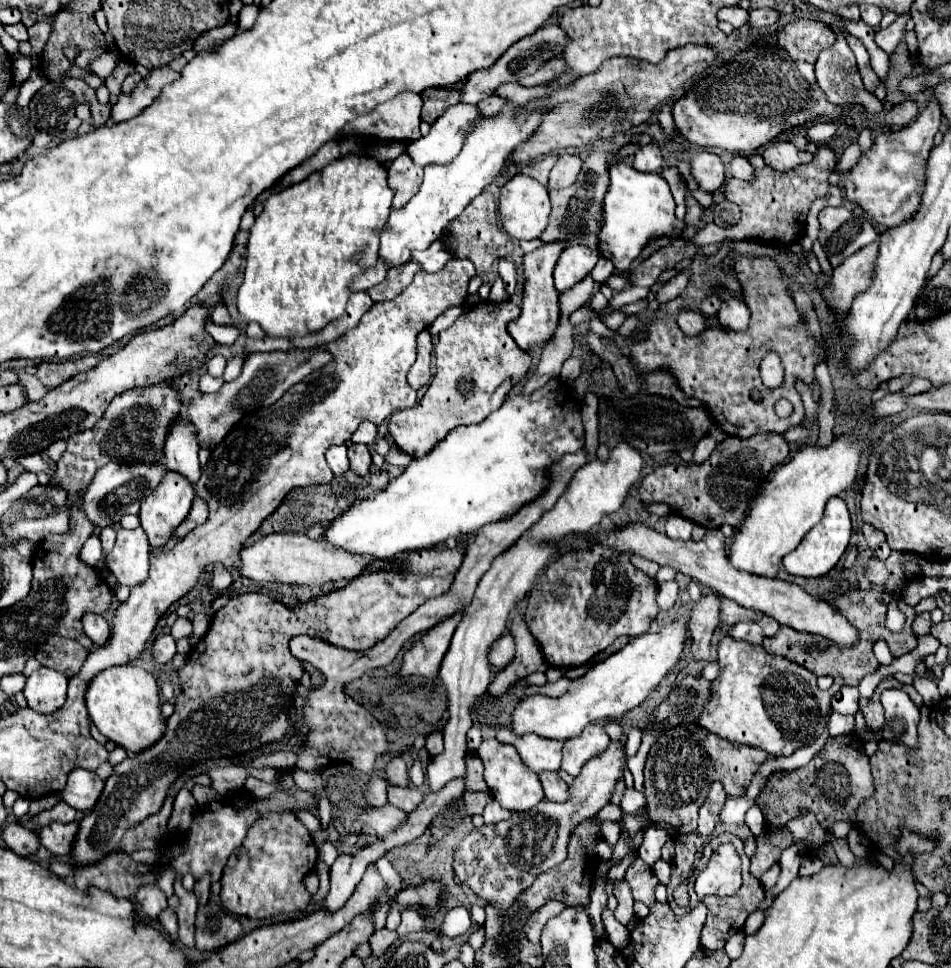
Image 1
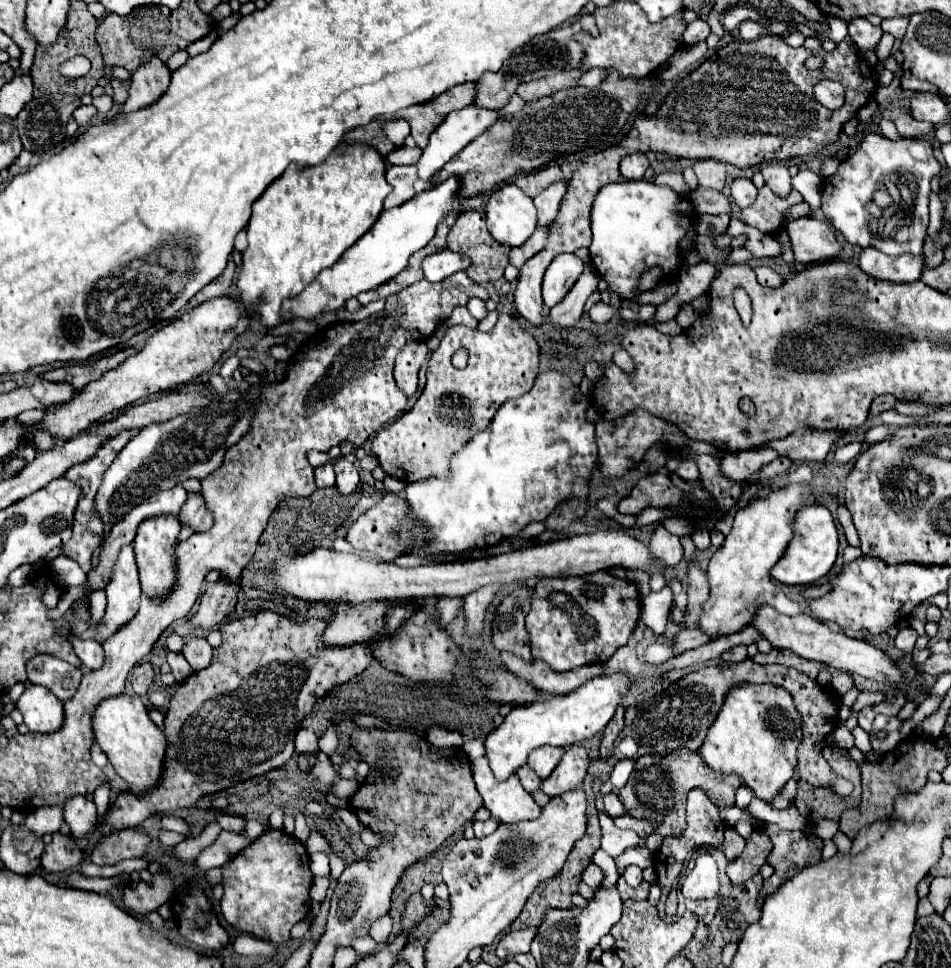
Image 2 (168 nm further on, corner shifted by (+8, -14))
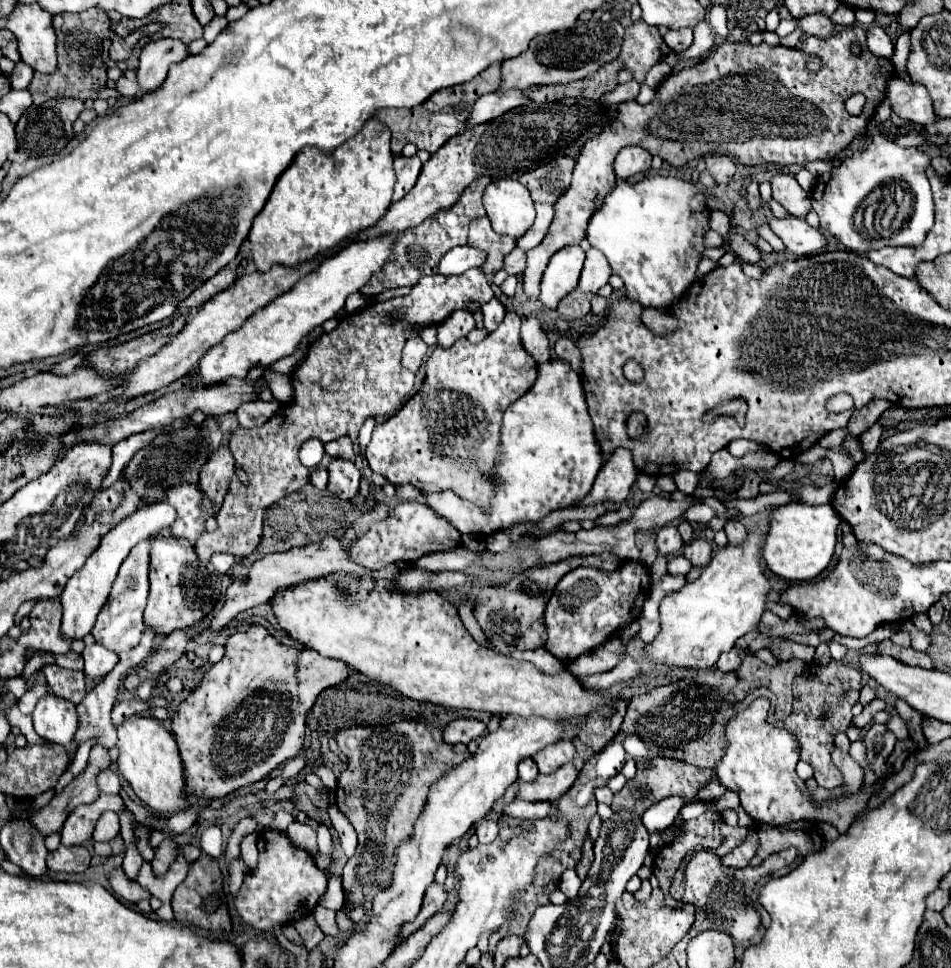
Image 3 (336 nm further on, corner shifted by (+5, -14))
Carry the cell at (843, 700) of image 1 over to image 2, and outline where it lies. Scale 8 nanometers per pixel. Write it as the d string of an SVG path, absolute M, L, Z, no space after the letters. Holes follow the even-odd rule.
M837 671L832 676L831 686L841 694L844 694L854 686L852 677L846 675L848 675L848 673Z

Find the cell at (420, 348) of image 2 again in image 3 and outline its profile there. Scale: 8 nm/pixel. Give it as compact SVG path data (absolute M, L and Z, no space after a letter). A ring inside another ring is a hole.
M420 336L410 338L410 340L406 340L406 346L404 346L404 350L402 350L402 364L404 364L408 370L418 372L422 360L424 360L424 356L426 356L426 352L428 352L428 346L422 342Z

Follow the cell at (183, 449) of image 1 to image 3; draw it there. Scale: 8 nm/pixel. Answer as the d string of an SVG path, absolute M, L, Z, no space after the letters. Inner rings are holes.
M166 500L158 502L154 506L140 506L140 510L136 510L128 518L124 518L114 530L110 530L102 538L100 546L92 552L92 556L86 560L86 564L68 580L68 584L60 596L60 600L64 604L64 618L62 618L62 634L64 636L68 636L72 640L80 640L92 630L98 610L104 606L104 602L110 594L110 586L114 584L120 564L130 554L130 548L134 548L138 542L150 538L158 530L170 528L174 518L176 518L176 510Z

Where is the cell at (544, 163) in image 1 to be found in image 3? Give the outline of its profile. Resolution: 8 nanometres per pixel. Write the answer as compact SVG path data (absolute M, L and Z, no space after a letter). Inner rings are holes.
M560 156L544 166L524 172L520 176L520 182L530 190L534 202L556 204L556 200L570 186L572 170L574 170L574 160L570 156Z

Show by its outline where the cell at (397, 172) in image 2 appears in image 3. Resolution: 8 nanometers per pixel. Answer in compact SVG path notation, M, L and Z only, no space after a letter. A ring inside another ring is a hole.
M396 156L394 160L394 170L396 170L396 188L394 188L394 196L392 200L398 202L400 198L404 198L416 184L418 176L420 176L420 168L422 168L422 162L418 156Z

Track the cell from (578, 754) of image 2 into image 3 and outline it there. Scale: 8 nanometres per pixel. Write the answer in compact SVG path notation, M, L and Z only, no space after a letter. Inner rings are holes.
M566 764L560 766L556 772L552 774L538 774L538 778L534 782L522 782L518 780L518 792L516 798L518 800L528 800L528 802L554 802L558 800L570 784L574 784L578 772L574 768L574 764Z

